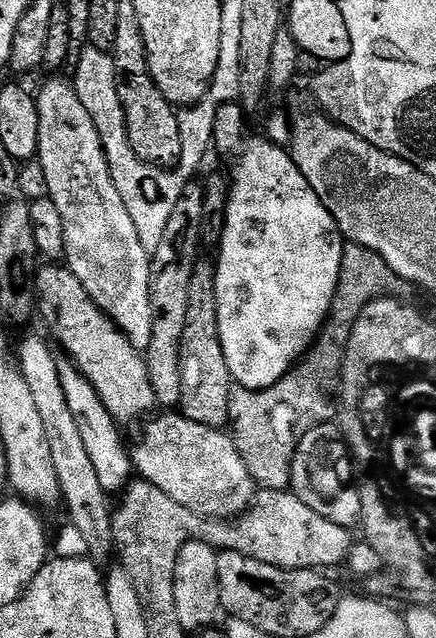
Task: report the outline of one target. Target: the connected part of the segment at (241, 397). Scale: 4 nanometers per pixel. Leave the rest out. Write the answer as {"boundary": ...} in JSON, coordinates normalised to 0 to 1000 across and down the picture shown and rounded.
{"boundary":[[[789,384],[768,469],[750,492],[748,505],[732,516],[732,528],[722,531],[711,549],[677,569],[674,577],[651,592],[635,596],[635,602],[606,611],[532,610],[525,627],[525,679],[553,721],[562,721],[562,730],[571,734],[571,746],[594,768],[656,768],[665,763],[667,729],[677,719],[686,691],[771,654],[768,616],[782,611],[787,566],[796,561],[800,527],[810,520],[819,495],[828,495],[833,484],[858,467],[904,462],[913,448],[920,448],[920,437],[906,431],[901,420],[892,420],[892,414],[883,414],[872,398],[835,386]]]}

